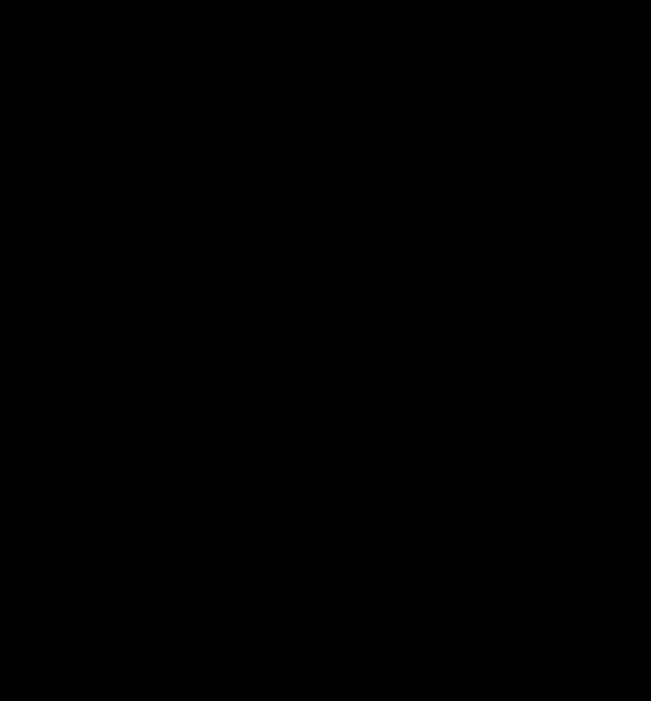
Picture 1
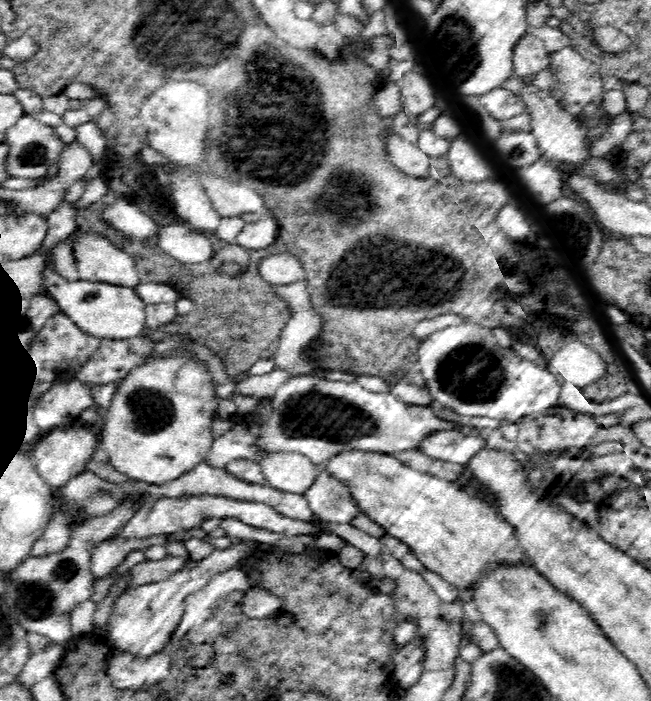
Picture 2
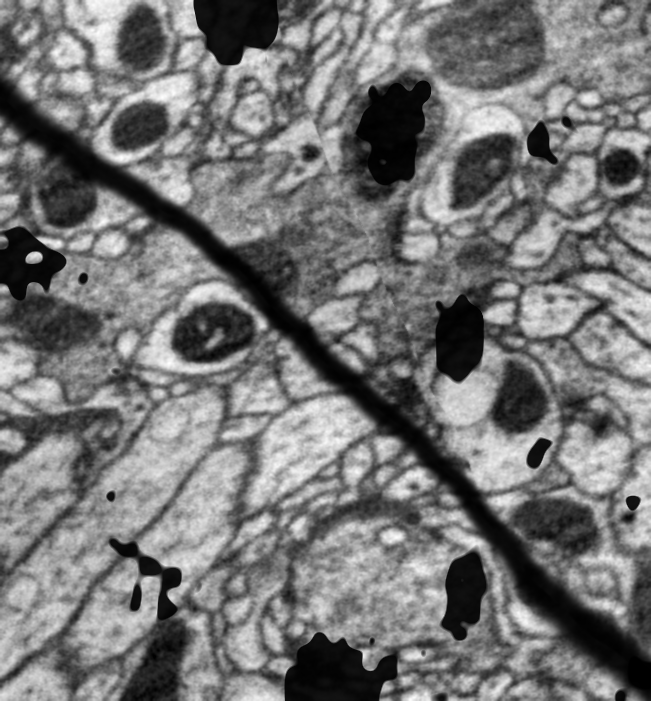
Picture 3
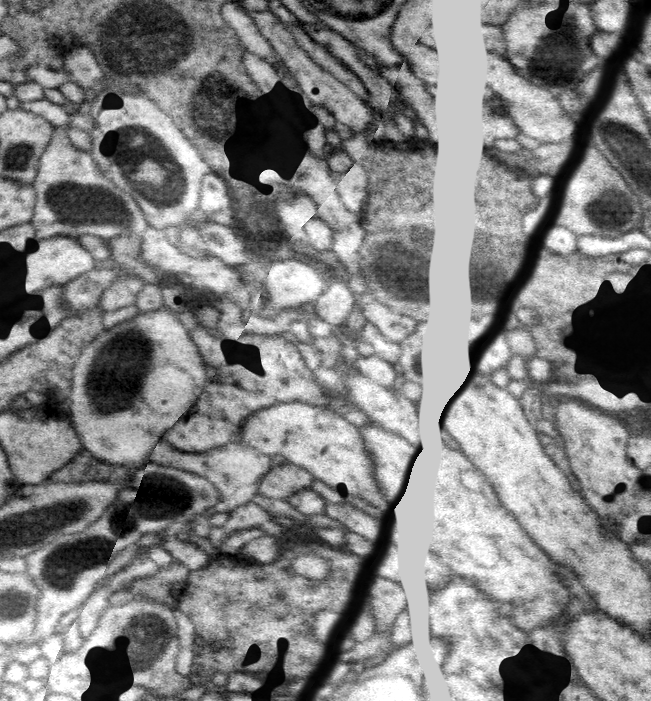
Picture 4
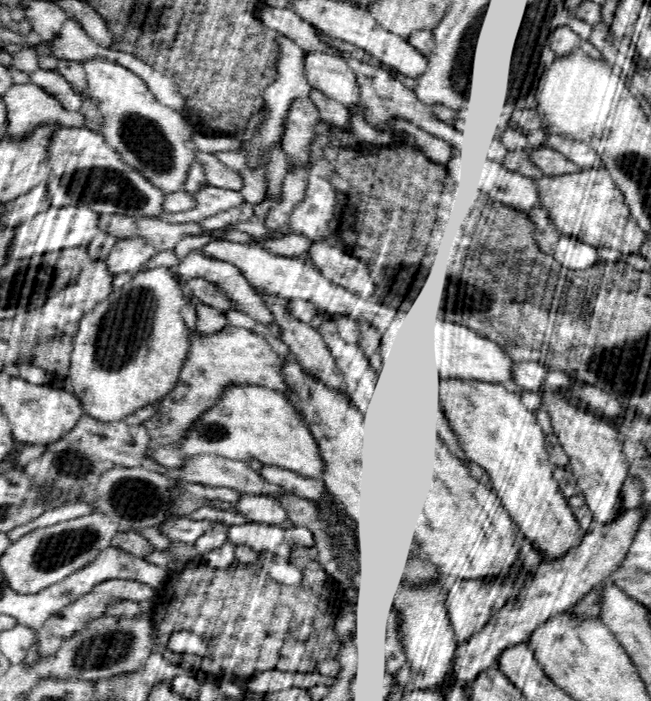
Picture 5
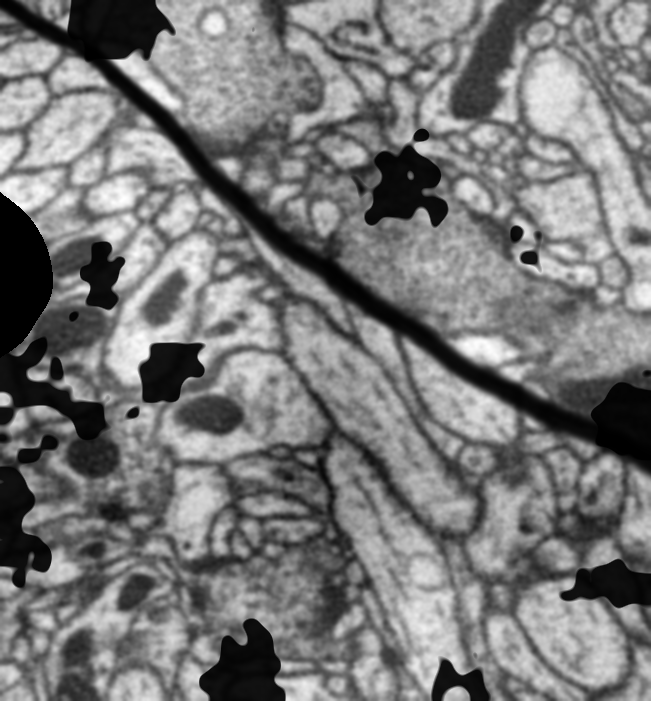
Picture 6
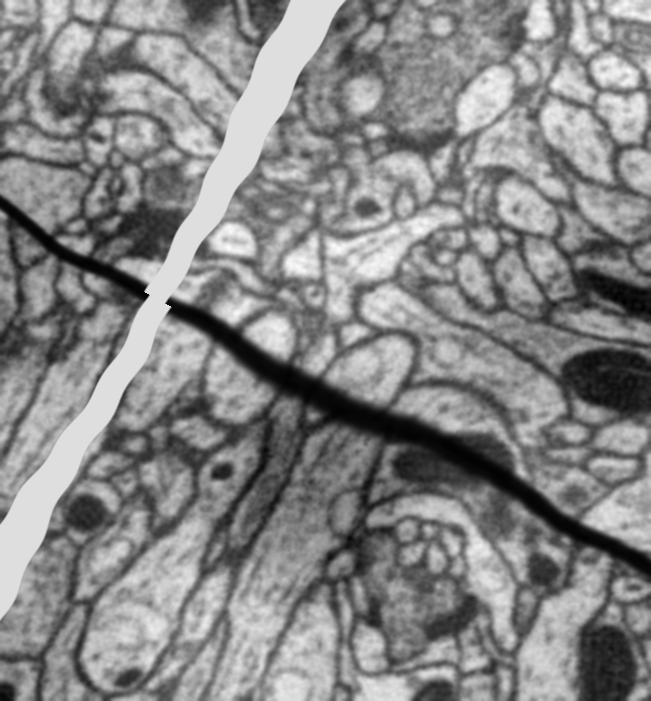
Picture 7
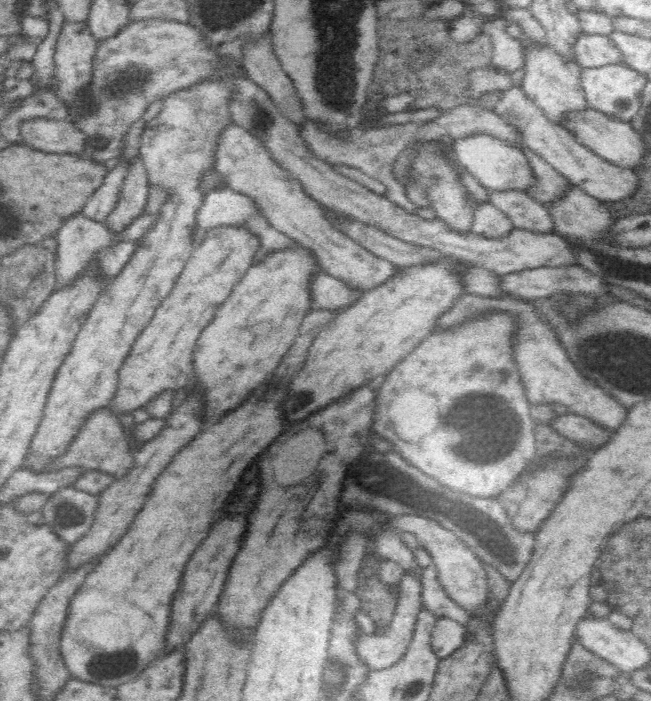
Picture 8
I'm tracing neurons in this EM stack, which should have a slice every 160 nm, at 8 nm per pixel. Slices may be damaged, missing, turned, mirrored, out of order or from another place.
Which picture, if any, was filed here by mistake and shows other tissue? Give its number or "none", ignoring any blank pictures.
none

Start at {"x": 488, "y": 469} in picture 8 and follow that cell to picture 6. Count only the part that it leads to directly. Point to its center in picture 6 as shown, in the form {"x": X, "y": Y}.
{"x": 209, "y": 425}

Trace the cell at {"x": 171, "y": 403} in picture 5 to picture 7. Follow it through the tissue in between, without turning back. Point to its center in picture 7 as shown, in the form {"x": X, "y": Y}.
{"x": 444, "y": 352}

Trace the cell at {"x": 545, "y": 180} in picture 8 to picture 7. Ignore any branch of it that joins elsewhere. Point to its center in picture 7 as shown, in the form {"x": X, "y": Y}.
{"x": 576, "y": 235}

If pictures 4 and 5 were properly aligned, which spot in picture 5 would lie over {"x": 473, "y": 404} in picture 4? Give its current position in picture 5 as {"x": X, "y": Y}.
{"x": 493, "y": 432}

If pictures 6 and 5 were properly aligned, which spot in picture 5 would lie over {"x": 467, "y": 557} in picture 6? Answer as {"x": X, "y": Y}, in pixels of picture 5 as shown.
{"x": 473, "y": 576}

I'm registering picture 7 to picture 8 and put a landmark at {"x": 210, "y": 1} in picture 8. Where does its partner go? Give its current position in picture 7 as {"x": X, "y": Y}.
{"x": 182, "y": 3}

